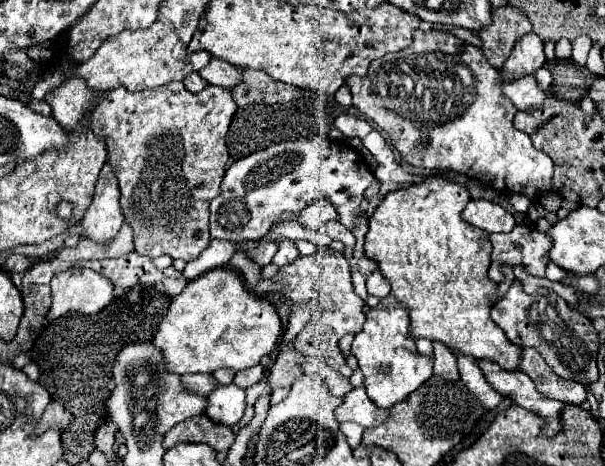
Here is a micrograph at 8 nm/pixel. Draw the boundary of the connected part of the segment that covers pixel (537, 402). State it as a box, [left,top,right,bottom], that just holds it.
[479,359,563,437]

